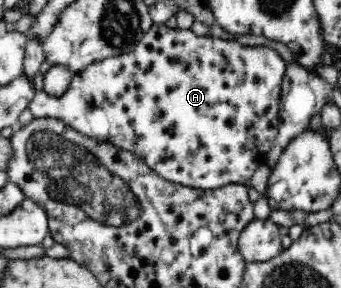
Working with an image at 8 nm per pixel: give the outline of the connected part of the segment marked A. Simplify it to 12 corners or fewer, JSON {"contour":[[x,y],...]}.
{"contour":[[154,23],[28,108],[158,177],[242,185],[287,63]]}

